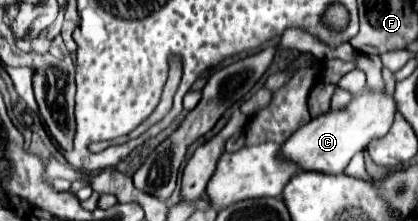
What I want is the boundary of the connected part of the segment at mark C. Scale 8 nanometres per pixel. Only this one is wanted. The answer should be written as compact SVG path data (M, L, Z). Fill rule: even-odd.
M364 90L352 98L348 108L344 110L330 110L322 114L302 128L298 128L282 146L280 146L280 160L296 164L302 172L322 172L322 174L342 174L350 162L350 158L368 146L372 138L384 136L394 120L396 100L382 94Z

